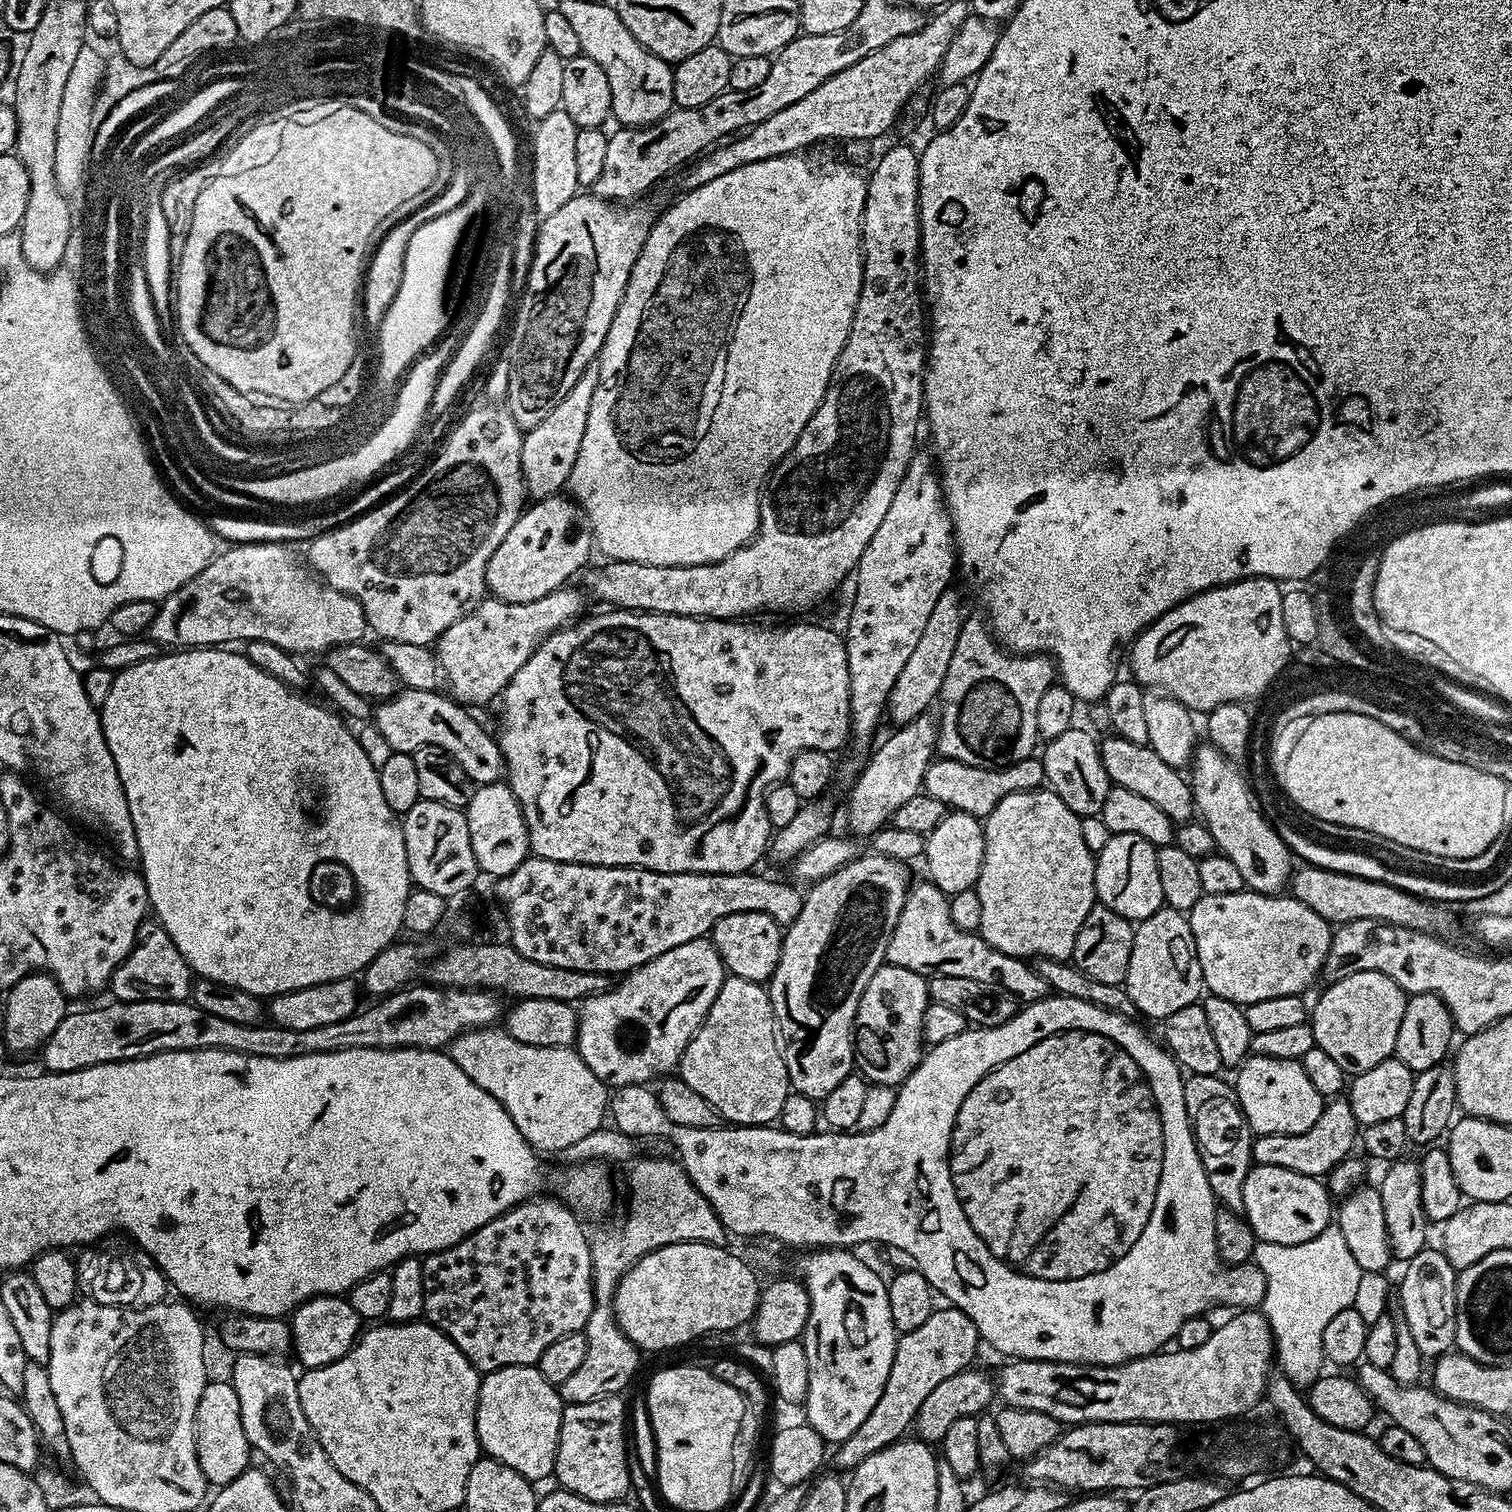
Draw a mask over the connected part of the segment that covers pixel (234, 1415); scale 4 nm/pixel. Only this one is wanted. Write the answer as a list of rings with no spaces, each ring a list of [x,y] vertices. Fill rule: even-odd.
[[[213,1379],[205,1384],[198,1410],[196,1411],[196,1453],[198,1466],[202,1466],[204,1479],[212,1486],[223,1486],[234,1482],[248,1471],[250,1449],[246,1430],[242,1430],[242,1410],[238,1410],[238,1394],[234,1394],[231,1383]]]

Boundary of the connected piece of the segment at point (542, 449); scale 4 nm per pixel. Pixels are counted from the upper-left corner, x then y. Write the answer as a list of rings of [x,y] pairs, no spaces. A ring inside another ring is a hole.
[[[593,366],[585,370],[582,378],[570,386],[570,394],[538,422],[538,426],[527,429],[523,433],[524,441],[522,442],[522,474],[524,475],[525,493],[533,501],[545,500],[548,496],[557,495],[567,485],[570,478],[570,470],[574,470],[574,458],[578,458],[578,446],[582,446],[582,434],[586,432],[586,417],[590,414],[590,401],[594,398],[594,386],[598,386],[598,367]]]

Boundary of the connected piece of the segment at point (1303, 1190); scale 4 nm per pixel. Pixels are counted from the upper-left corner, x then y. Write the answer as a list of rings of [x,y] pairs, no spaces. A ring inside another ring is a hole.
[[[1256,1164],[1246,1174],[1243,1215],[1254,1230],[1257,1241],[1297,1244],[1318,1238],[1334,1220],[1334,1200],[1328,1197],[1323,1179],[1298,1174],[1282,1166]]]

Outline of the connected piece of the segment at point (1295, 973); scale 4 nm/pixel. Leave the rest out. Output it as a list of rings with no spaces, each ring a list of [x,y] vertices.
[[[1245,890],[1238,894],[1210,894],[1198,898],[1186,913],[1190,930],[1194,934],[1194,946],[1198,954],[1198,966],[1202,966],[1204,987],[1211,995],[1226,998],[1230,1002],[1247,1006],[1262,1002],[1262,998],[1300,996],[1321,975],[1326,954],[1330,950],[1333,925],[1314,914],[1310,906],[1302,906],[1290,894],[1265,894]]]

